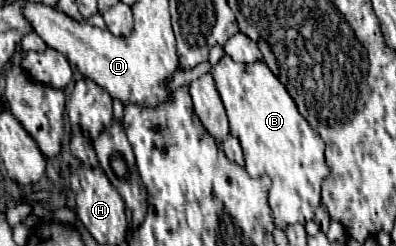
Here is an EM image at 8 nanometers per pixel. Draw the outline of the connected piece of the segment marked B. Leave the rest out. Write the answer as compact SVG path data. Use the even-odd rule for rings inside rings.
M222 56L210 74L228 114L230 134L242 144L248 174L252 178L266 174L272 180L268 202L274 218L278 218L278 228L286 230L294 222L306 224L312 220L320 206L322 178L328 174L322 138L310 130L310 124L298 114L286 88L264 62L238 64L230 56Z

